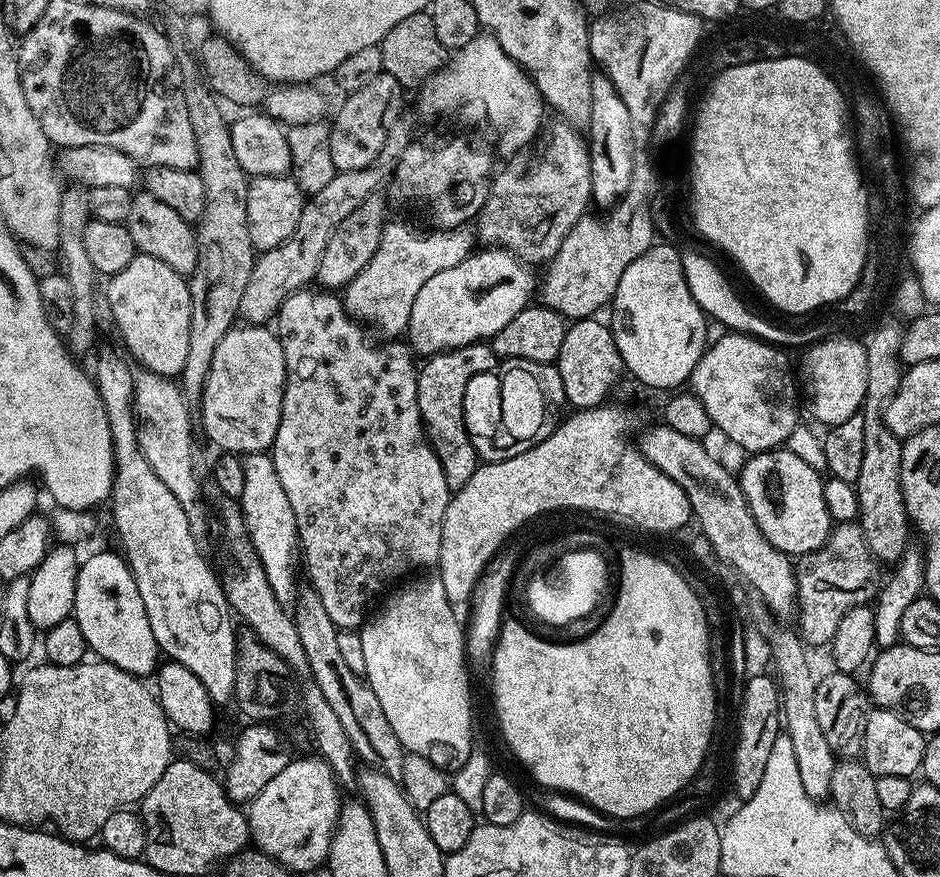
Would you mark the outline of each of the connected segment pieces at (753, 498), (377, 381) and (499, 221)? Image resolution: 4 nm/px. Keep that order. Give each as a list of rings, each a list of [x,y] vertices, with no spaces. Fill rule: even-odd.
[[[787,450],[758,452],[749,455],[747,459],[744,469],[738,472],[738,479],[742,494],[750,506],[750,514],[754,514],[754,522],[758,522],[758,530],[762,530],[764,537],[789,558],[799,558],[821,548],[834,527],[830,510],[826,510],[826,500],[822,498],[824,480],[821,473]]]
[[[305,286],[297,292],[291,292],[282,301],[275,314],[274,331],[276,337],[280,339],[286,362],[282,414],[278,422],[278,434],[274,434],[274,442],[270,449],[274,470],[278,470],[278,479],[282,482],[282,490],[286,490],[290,510],[294,510],[298,548],[302,553],[303,563],[304,560],[308,563],[308,576],[312,579],[309,580],[310,587],[318,594],[326,614],[330,614],[330,622],[334,622],[338,630],[356,630],[365,623],[364,611],[367,610],[368,603],[392,579],[403,581],[405,579],[403,576],[407,572],[419,573],[421,570],[432,570],[440,563],[442,522],[450,499],[450,489],[446,482],[446,474],[442,474],[442,462],[438,462],[432,443],[424,433],[424,423],[420,421],[416,385],[418,364],[407,343],[388,338],[383,341],[384,345],[380,348],[381,341],[371,340],[368,337],[369,329],[361,321],[353,320],[345,312],[343,299],[332,290],[317,290],[315,287]]]
[[[556,122],[552,128],[552,133],[548,136],[548,141],[544,144],[544,149],[537,154],[533,160],[520,160],[524,158],[516,158],[513,164],[508,164],[504,169],[497,171],[492,177],[492,189],[490,194],[486,198],[484,203],[484,208],[480,212],[478,217],[478,225],[480,224],[480,232],[478,228],[478,236],[484,239],[483,243],[488,246],[495,246],[498,248],[506,248],[509,252],[513,252],[519,260],[524,261],[525,264],[529,266],[539,266],[547,265],[548,261],[554,258],[554,254],[558,254],[558,250],[562,246],[562,242],[566,242],[566,234],[570,234],[570,230],[574,230],[574,226],[580,219],[586,215],[589,211],[590,205],[592,204],[592,154],[590,151],[590,144],[587,139],[584,140],[579,131],[573,128],[571,124],[567,122]]]

